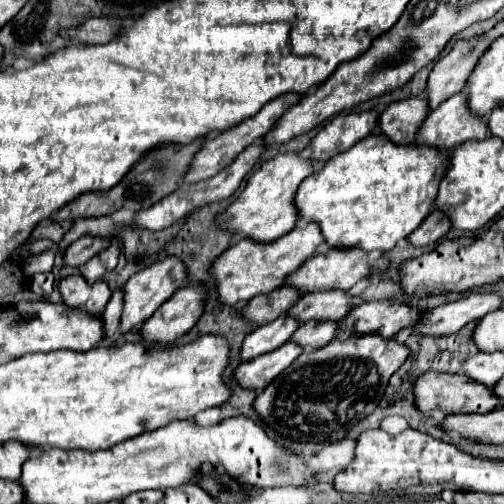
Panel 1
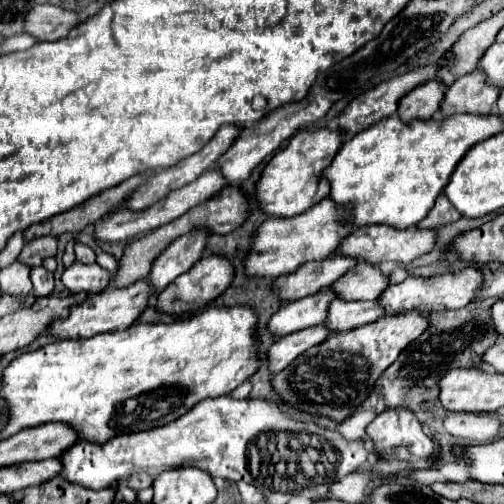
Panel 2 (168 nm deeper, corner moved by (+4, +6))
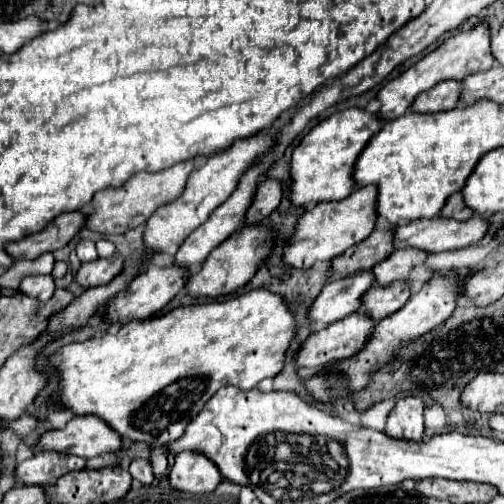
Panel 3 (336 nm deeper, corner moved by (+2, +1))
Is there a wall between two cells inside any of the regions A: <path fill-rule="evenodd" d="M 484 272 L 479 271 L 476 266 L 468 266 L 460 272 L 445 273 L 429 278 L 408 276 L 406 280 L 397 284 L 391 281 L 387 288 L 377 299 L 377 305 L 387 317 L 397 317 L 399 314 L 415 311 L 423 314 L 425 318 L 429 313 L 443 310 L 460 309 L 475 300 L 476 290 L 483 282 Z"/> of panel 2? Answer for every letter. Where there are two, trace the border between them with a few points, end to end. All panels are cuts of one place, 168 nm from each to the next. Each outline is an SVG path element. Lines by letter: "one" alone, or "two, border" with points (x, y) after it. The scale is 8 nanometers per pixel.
A: one

